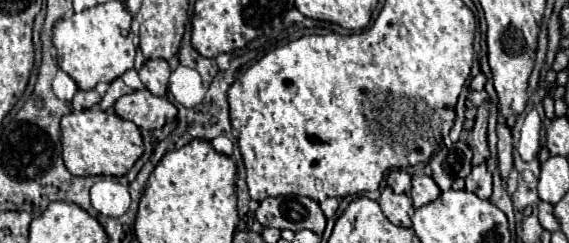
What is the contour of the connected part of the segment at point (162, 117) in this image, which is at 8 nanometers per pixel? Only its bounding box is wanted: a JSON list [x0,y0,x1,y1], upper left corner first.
[114,88,178,130]

